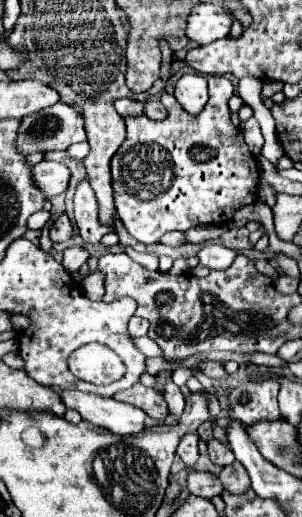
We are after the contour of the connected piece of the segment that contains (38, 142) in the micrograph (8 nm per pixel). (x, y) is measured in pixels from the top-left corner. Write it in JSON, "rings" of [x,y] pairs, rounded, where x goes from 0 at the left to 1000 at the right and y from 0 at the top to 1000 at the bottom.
{"rings":[[[175,201],[136,217],[70,228],[56,259],[56,290],[89,302],[109,294],[222,290],[248,275],[281,275],[275,224],[222,201]]]}

